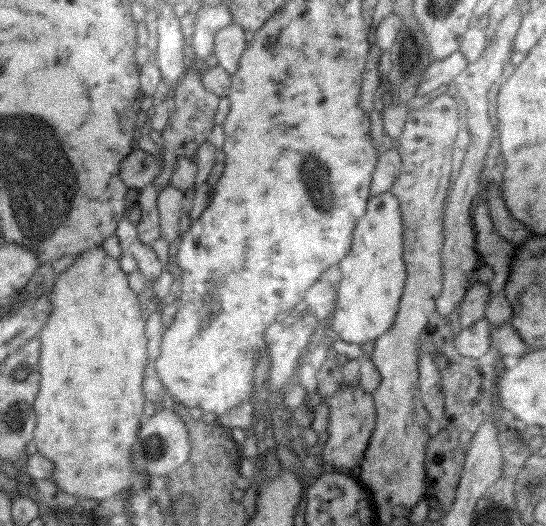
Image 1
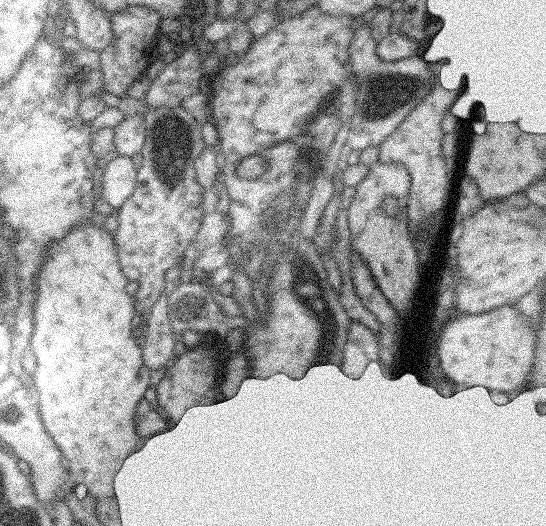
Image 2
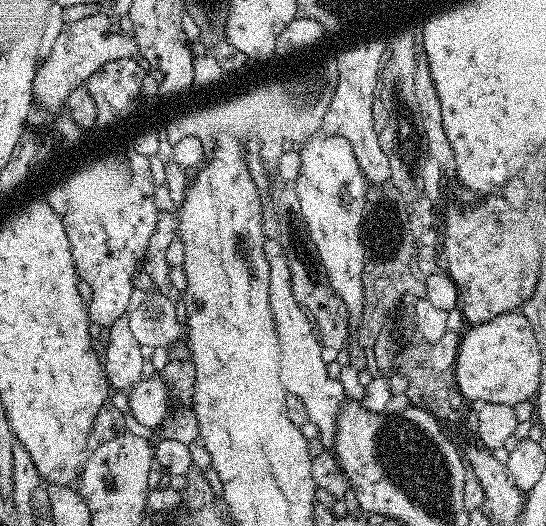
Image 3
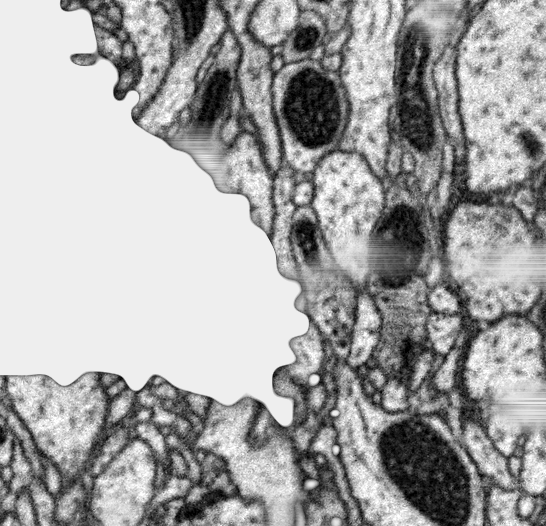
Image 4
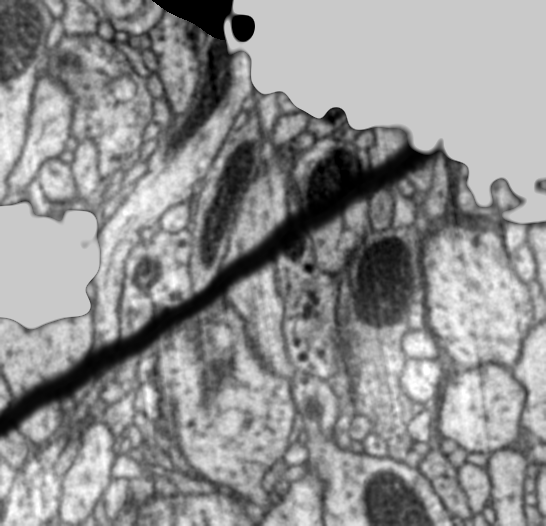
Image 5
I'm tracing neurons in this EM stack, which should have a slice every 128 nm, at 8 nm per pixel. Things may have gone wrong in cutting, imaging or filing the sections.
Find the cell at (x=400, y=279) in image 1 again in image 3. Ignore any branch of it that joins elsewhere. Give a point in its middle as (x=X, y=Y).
(x=331, y=191)

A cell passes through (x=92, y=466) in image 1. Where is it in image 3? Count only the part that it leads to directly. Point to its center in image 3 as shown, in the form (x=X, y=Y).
(x=49, y=379)

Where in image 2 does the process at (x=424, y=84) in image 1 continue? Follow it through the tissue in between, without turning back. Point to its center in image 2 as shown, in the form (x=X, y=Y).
(x=391, y=92)

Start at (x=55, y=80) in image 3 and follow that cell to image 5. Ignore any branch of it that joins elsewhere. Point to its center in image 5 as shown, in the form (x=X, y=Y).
(x=51, y=122)

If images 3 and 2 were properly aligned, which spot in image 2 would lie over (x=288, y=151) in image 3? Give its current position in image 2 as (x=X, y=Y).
(x=345, y=165)

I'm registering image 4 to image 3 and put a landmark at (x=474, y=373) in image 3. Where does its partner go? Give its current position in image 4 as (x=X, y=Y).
(x=485, y=380)

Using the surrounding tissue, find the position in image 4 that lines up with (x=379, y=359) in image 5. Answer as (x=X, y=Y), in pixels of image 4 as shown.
(x=397, y=322)

